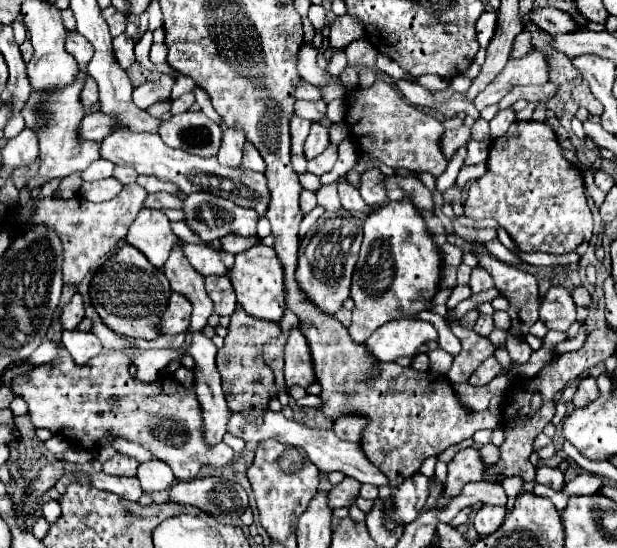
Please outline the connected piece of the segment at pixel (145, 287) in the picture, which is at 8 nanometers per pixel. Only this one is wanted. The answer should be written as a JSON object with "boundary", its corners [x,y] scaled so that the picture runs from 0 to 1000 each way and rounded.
{"boundary":[[[203,445],[190,464],[183,464],[151,504],[147,522],[144,522],[144,540],[147,540],[147,555],[154,562],[154,569],[164,577],[164,584],[190,609],[206,613],[206,617],[232,617],[232,620],[251,620],[258,613],[258,606],[251,602],[251,591],[261,577],[261,569],[267,566],[267,547],[277,540],[277,522],[267,507],[267,500],[254,489],[248,489],[248,482],[241,482],[241,474],[235,474],[235,467],[229,467],[229,460],[209,445]]]}

